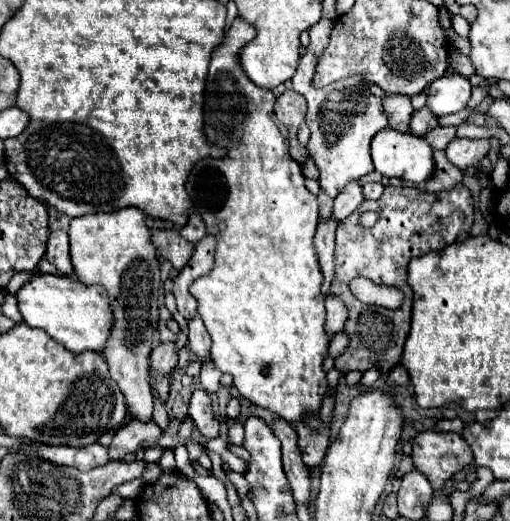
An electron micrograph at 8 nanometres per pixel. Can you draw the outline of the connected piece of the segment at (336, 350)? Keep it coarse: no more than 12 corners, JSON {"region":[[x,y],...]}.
{"region":[[345,331],[338,332],[330,342],[332,359],[341,355],[348,346]]}

